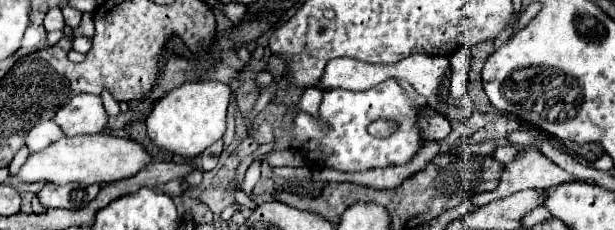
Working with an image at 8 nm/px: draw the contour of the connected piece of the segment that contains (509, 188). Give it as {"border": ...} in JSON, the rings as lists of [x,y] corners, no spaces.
{"border":[[[522,150],[518,160],[512,164],[506,164],[502,180],[498,188],[492,194],[474,196],[474,204],[488,204],[496,198],[506,198],[514,192],[526,190],[526,188],[552,188],[566,182],[576,182],[578,178],[564,172],[560,166],[556,166],[552,160],[548,160],[542,152],[536,150]]]}

